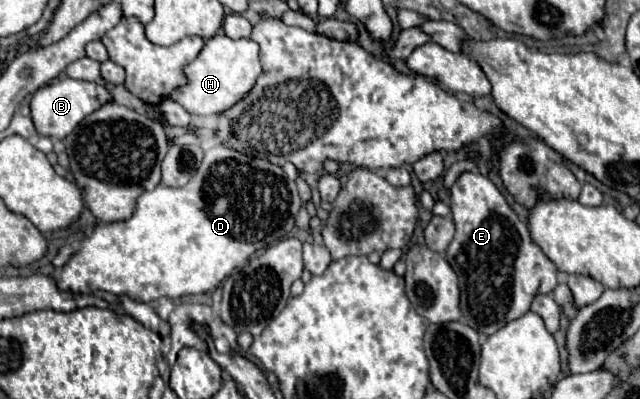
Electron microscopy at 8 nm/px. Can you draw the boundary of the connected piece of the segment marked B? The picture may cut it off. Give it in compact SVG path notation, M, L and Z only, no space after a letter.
M69 76L55 80L43 88L39 88L31 98L31 118L41 136L49 138L65 138L73 128L91 112L101 108L103 104L111 102L111 94L105 86L97 82L85 82L85 80L73 80Z

